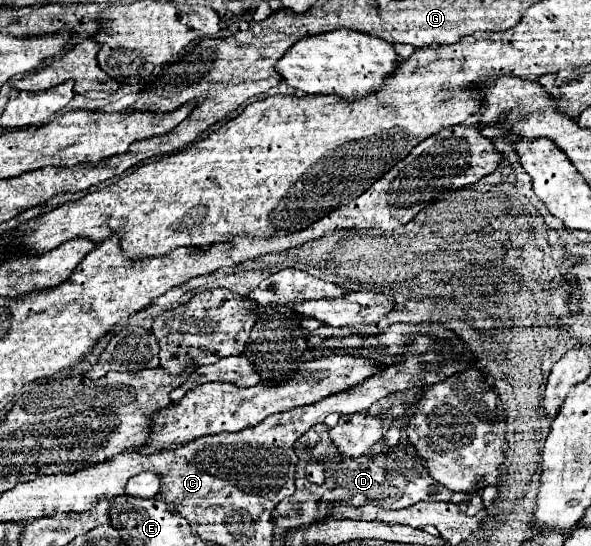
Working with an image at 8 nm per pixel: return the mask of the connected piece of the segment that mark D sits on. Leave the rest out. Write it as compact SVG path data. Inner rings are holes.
M317 423L295 441L295 453L299 457L299 467L295 473L297 491L289 497L289 503L293 503L293 507L301 507L301 515L313 515L313 521L325 519L335 503L349 507L377 505L385 509L403 509L419 501L451 501L453 497L453 491L441 487L429 475L425 461L415 451L415 447L411 447L411 443L399 443L397 449L353 459L337 453L335 443L329 439L329 427L325 423ZM311 461L323 461L325 481L321 485L311 483L305 475L305 467Z

